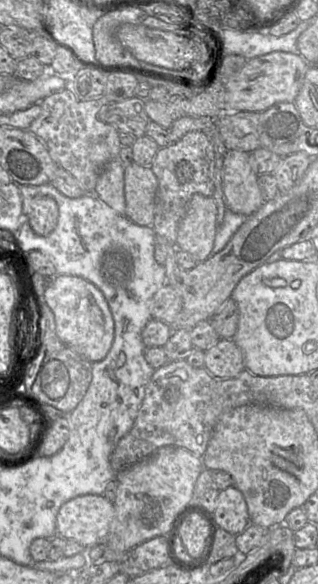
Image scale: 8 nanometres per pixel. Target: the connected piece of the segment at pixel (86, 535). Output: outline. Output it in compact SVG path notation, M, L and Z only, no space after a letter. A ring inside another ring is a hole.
M103 495L77 496L60 507L57 534L76 540L86 549L105 543L114 514L114 504Z

